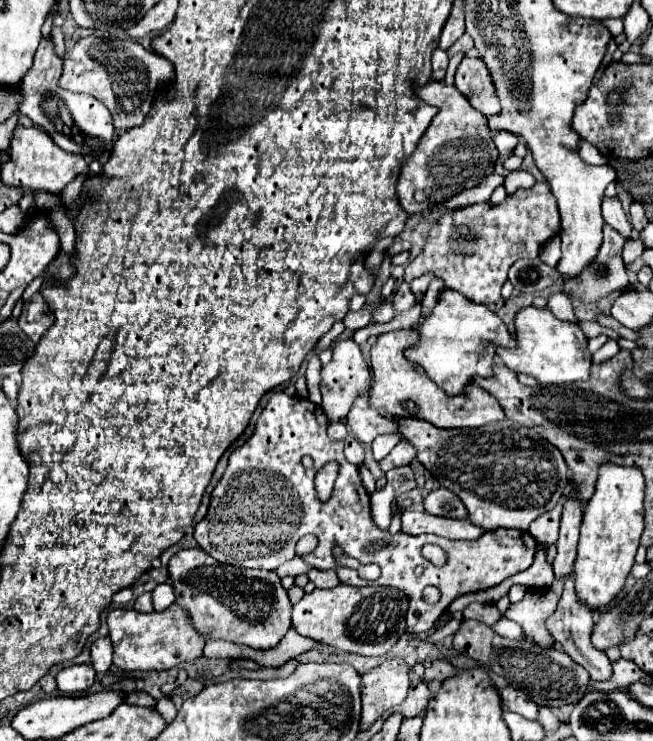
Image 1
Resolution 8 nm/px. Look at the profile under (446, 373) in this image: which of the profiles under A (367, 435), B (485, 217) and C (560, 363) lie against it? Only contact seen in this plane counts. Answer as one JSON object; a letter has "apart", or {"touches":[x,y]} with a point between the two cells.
{"A":"apart","B":{"touches":[470,298]},"C":{"touches":[504,346]}}

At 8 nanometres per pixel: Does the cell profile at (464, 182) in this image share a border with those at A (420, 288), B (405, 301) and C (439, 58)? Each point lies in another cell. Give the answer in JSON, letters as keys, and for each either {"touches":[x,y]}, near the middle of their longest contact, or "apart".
{"A":"apart","B":"apart","C":{"touches":[437,80]}}

